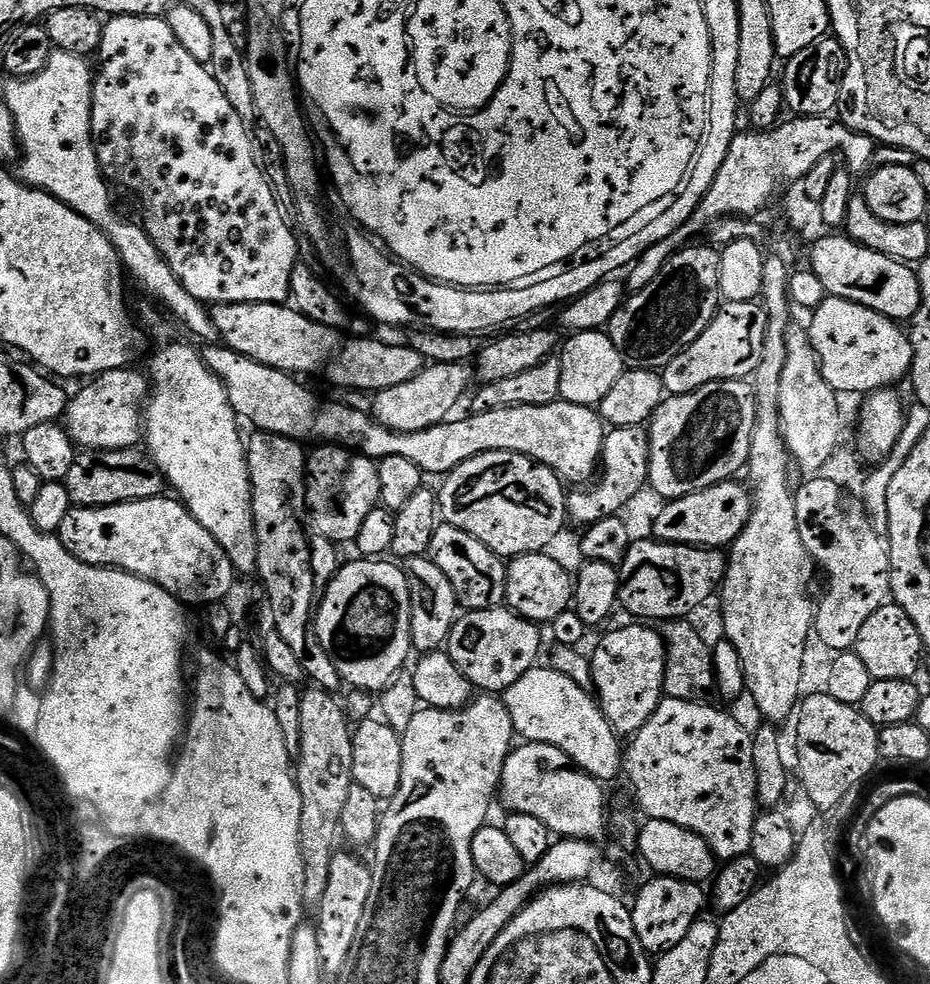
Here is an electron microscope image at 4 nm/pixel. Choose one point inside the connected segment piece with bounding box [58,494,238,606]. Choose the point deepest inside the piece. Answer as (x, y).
(157, 539)

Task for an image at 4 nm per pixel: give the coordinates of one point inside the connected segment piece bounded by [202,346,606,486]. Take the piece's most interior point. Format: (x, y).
(569, 439)

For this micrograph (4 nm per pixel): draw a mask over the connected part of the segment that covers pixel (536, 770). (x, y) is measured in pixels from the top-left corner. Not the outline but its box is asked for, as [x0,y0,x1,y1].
[498,742,606,842]

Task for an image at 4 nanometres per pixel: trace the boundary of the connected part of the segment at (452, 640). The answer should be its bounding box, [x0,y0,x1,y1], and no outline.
[446,606,541,694]

